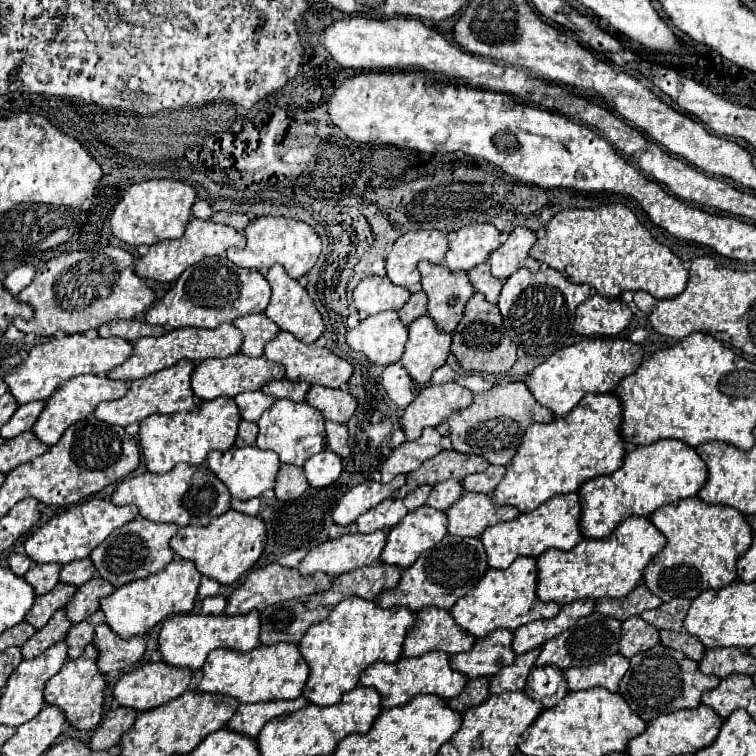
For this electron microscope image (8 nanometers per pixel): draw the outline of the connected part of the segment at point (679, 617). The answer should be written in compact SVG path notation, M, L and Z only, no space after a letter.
M675 598L669 604L661 604L659 608L643 612L641 618L645 622L649 622L651 626L655 626L657 630L665 628L665 630L679 632L683 628L683 620L685 620L685 614L689 610L689 604L691 602L687 598Z

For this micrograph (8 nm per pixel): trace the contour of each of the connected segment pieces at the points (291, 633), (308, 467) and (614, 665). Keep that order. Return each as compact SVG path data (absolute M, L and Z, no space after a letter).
M287 600L275 606L267 606L259 610L261 614L259 642L265 646L277 644L277 642L299 644L307 628L317 622L323 622L329 612L331 610L327 606L307 610L299 600Z
M323 450L315 456L311 456L305 464L303 464L305 476L309 486L313 488L325 488L329 484L333 484L339 474L341 474L341 458L337 454L333 454L331 450Z
M613 654L605 658L605 662L597 662L593 666L581 666L581 668L567 668L563 674L569 690L603 686L609 692L617 692L617 686L623 674L627 672L627 668L629 668L629 660L621 654Z

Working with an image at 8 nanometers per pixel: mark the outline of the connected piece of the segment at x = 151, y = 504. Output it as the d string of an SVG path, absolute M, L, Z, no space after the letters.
M177 464L163 476L145 472L141 476L121 480L111 496L111 502L135 504L139 508L139 514L151 522L173 522L177 526L189 526L189 524L205 526L213 518L229 510L231 496L229 490L225 490L225 484L221 484L215 474L209 474L209 468L205 464L201 466Z

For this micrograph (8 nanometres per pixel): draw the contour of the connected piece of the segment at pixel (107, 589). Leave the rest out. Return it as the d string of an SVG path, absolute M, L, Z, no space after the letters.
M93 578L89 582L85 582L83 586L77 588L77 592L71 596L71 600L65 606L67 618L77 624L83 622L87 616L91 616L93 612L99 610L99 598L109 596L115 588L105 582L103 578Z

